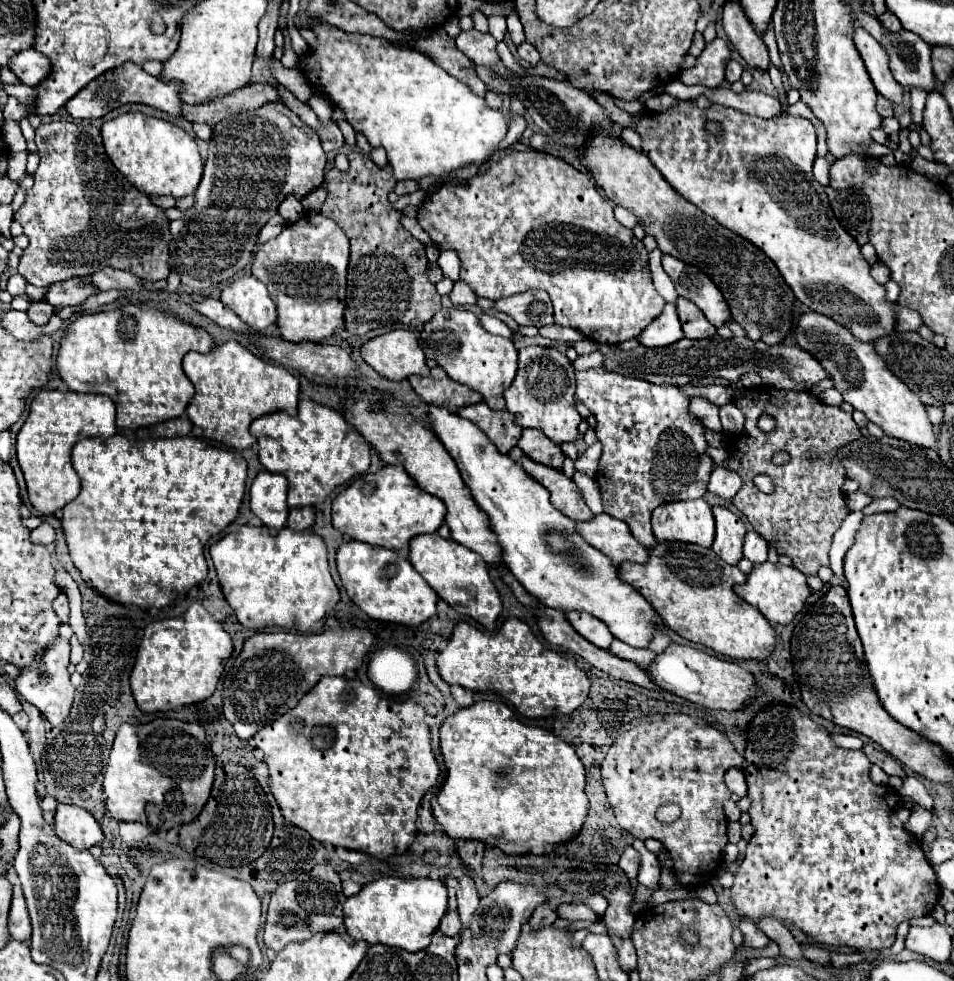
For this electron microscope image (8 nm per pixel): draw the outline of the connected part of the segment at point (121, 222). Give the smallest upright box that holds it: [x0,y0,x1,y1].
[15,120,171,286]

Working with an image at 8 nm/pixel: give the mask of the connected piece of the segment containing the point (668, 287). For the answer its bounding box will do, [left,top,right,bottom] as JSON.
[649,248,679,304]

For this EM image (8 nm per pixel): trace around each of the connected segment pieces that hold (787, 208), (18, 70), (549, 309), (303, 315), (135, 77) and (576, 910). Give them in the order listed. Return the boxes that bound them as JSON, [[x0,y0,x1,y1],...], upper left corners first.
[[635,100,895,342],[9,48,51,86],[495,290,553,328],[253,212,349,342],[67,62,181,118],[557,904,597,922]]

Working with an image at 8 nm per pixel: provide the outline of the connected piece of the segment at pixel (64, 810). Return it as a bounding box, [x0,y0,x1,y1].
[53,804,103,850]

